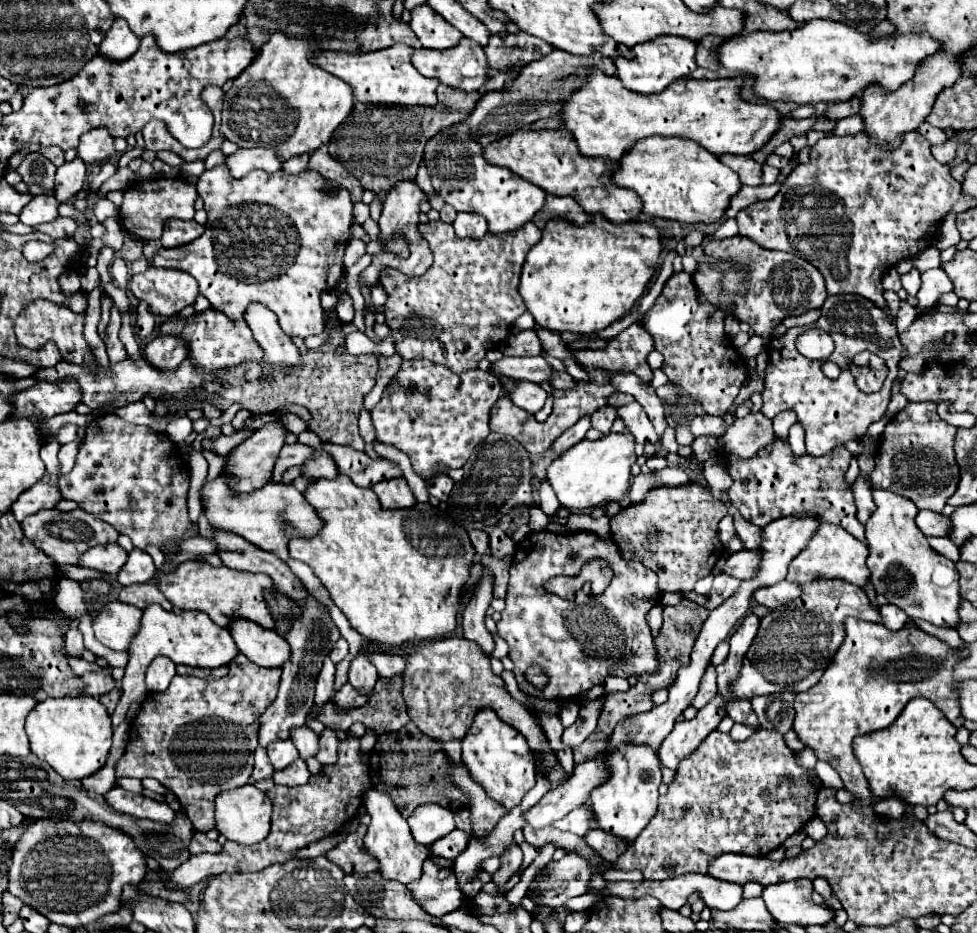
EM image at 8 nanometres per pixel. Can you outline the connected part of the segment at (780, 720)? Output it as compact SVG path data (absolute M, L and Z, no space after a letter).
M793 693L755 697L751 705L755 715L759 717L761 727L785 735L793 727L793 719L795 719L793 699L795 699Z

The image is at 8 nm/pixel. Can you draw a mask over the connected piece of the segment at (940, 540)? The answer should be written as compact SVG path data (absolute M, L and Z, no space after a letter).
M929 537L927 541L929 541L929 545L931 545L937 553L945 555L945 557L951 559L953 563L959 561L959 547L955 547L947 537Z

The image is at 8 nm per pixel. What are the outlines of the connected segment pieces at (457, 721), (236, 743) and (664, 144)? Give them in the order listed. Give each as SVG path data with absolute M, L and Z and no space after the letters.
M445 637L445 639L435 639L435 641L419 643L419 645L401 645L401 647L375 645L375 651L391 653L391 655L401 651L401 655L405 655L407 667L401 673L403 675L403 699L407 703L411 721L425 735L429 735L431 739L437 739L437 741L453 741L453 739L461 741L465 737L467 729L471 727L475 713L481 707L491 707L499 715L499 719L513 725L515 729L519 729L525 735L525 739L533 751L543 749L543 753L537 755L537 761L549 769L551 787L557 787L559 783L563 783L567 779L557 757L549 751L541 729L533 727L535 715L531 715L525 705L515 701L505 691L503 679L491 673L489 657L475 643L469 643L463 637Z
M237 655L229 663L229 675L221 679L221 689L209 679L197 677L179 677L175 675L165 693L149 693L141 703L137 717L131 721L131 737L123 757L117 761L117 779L121 777L153 777L167 789L171 789L193 827L201 833L207 833L215 827L215 797L219 791L235 789L249 783L253 771L253 753L257 749L257 723L265 707L277 697L277 687L281 679L281 669L261 669L253 665L245 655Z
M653 135L635 143L621 159L619 171L613 175L619 187L633 189L643 201L643 213L673 219L687 225L717 223L729 209L729 201L739 193L741 181L735 171L719 163L719 157L705 151L691 139L673 139Z

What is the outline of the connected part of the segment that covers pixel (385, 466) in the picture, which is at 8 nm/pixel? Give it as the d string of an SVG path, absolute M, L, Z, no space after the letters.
M323 443L321 449L333 455L339 475L347 475L359 487L373 487L383 479L393 479L401 475L401 469L397 463L387 459L381 459L381 461L369 459L363 451L355 451L345 445Z

